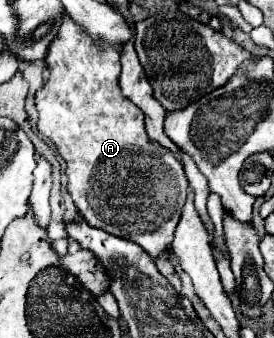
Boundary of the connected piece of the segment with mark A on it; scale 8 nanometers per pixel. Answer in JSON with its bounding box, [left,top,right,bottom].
[36,16,188,258]

